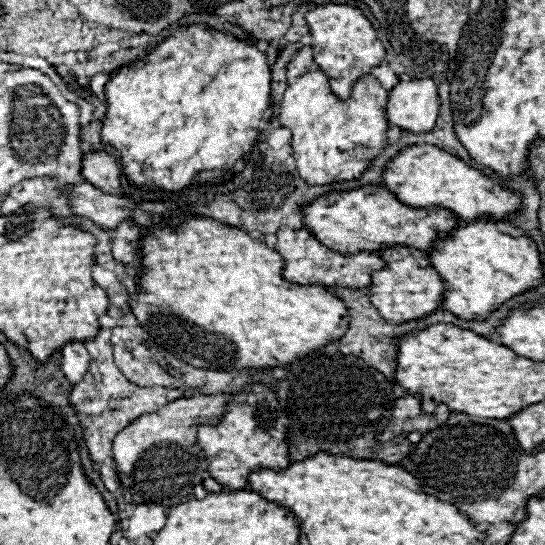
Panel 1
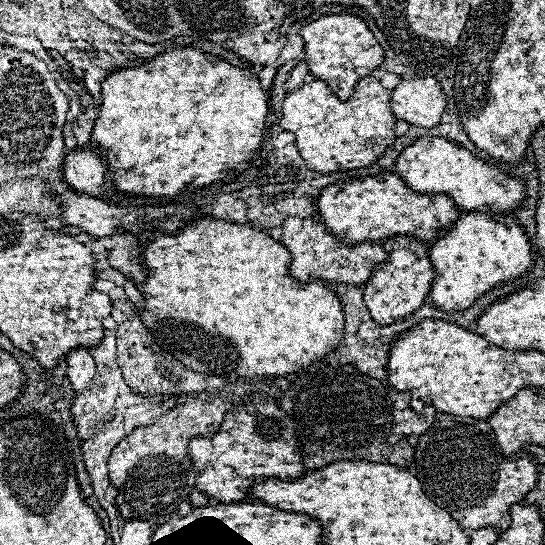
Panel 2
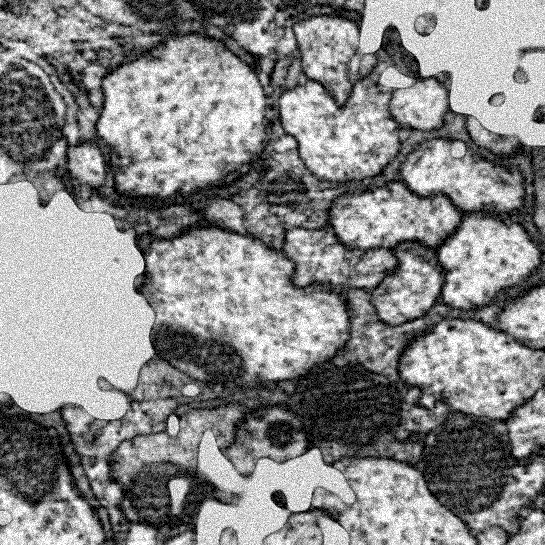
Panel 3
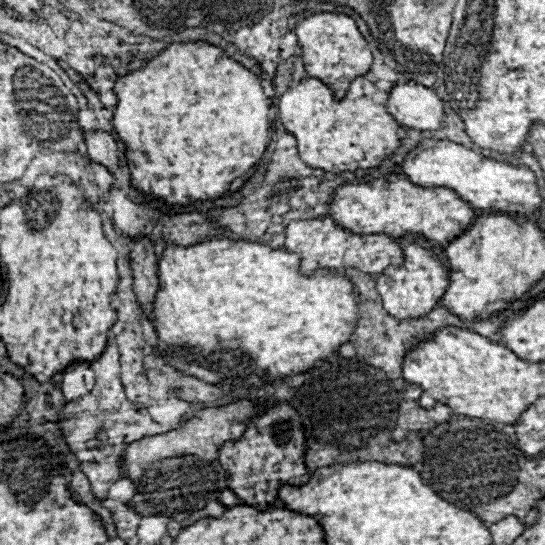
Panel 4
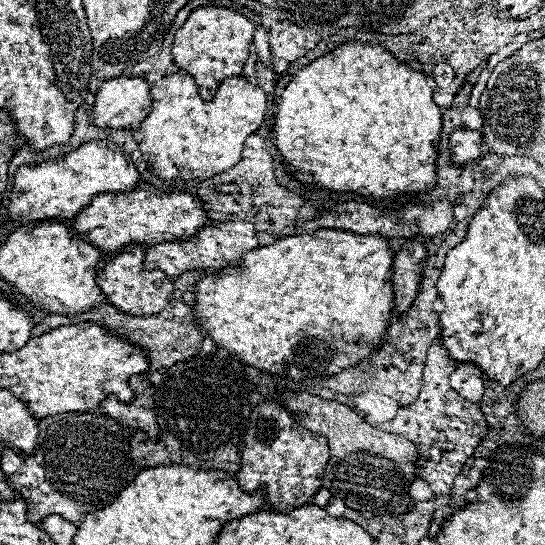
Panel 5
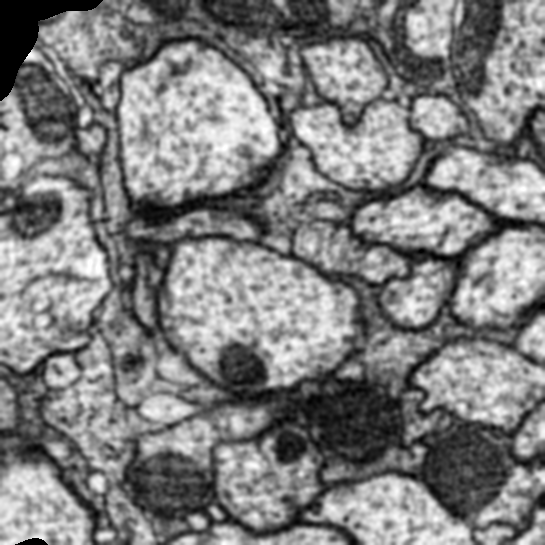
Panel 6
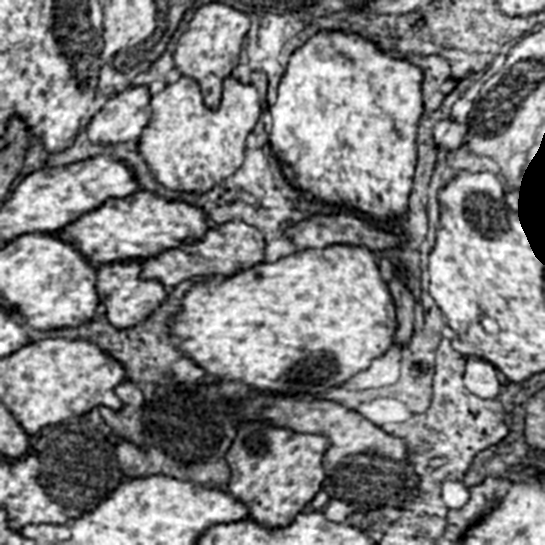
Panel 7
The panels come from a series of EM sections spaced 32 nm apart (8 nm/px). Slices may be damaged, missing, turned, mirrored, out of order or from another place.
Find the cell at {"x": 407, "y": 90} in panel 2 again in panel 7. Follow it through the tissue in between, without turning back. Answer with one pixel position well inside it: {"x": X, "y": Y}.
{"x": 123, "y": 116}

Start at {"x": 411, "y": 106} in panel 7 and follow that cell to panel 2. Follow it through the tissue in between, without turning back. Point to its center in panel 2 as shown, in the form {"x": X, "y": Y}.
{"x": 191, "y": 119}

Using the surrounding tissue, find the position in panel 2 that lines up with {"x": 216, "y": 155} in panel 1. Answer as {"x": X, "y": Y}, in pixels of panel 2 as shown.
{"x": 215, "y": 160}

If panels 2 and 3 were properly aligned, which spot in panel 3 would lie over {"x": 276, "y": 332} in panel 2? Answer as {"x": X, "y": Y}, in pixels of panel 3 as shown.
{"x": 274, "y": 334}

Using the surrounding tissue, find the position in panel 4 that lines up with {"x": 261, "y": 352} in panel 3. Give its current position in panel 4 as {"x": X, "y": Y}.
{"x": 269, "y": 348}

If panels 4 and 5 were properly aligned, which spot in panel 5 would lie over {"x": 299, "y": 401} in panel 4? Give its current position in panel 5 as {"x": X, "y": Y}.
{"x": 253, "y": 396}

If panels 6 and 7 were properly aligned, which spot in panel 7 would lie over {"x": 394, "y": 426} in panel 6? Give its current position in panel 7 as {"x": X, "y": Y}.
{"x": 150, "y": 425}

